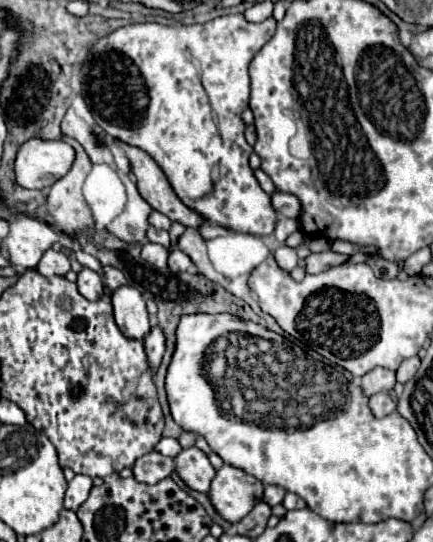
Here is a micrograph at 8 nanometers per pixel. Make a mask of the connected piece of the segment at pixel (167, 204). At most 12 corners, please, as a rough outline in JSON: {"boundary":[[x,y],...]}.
{"boundary":[[115,141],[137,177],[139,195],[185,227],[203,219],[175,195],[143,149]]}

